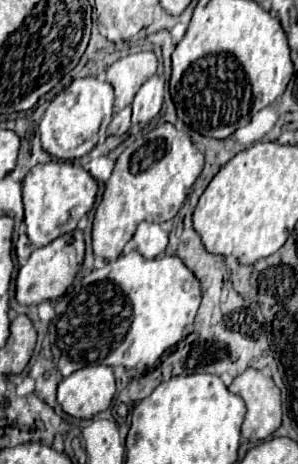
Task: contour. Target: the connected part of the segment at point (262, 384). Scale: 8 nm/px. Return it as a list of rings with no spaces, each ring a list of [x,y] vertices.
[[[247,368],[229,390],[247,404],[241,436],[253,444],[267,438],[281,426],[281,392],[267,370]]]

